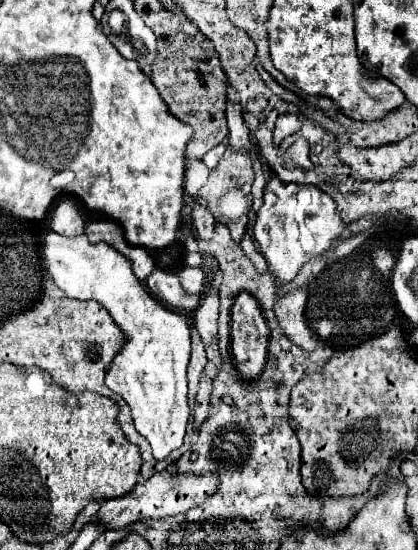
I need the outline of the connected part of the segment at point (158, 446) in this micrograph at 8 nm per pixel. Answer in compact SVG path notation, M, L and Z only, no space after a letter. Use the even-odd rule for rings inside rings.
M50 230L44 234L44 258L48 274L68 298L100 302L122 330L126 342L114 356L104 384L126 400L136 430L152 446L152 456L156 460L168 458L184 444L190 418L186 380L190 328L186 314L168 310L152 298L134 276L132 262L106 242L90 244L84 234L68 238Z

